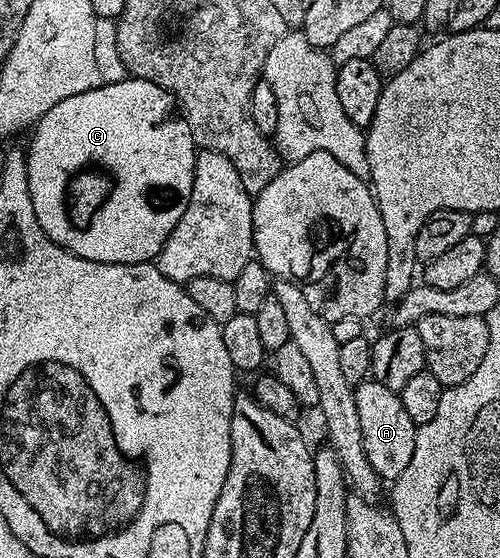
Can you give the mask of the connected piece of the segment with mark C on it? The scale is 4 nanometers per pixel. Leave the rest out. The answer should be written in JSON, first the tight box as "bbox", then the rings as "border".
{"bbox":[25,77,199,263],"border":[[[128,77],[118,83],[104,83],[95,89],[87,89],[87,93],[75,93],[75,97],[67,97],[67,101],[59,101],[55,109],[51,109],[32,128],[33,136],[29,139],[29,147],[25,151],[27,165],[27,185],[31,193],[31,205],[35,205],[35,217],[43,229],[43,233],[55,245],[83,257],[87,261],[100,263],[148,263],[156,260],[163,249],[167,237],[171,237],[171,229],[179,225],[179,217],[183,217],[183,209],[187,209],[187,201],[191,197],[191,185],[195,177],[195,165],[199,148],[193,144],[191,129],[184,118],[165,119],[169,115],[171,96],[159,85],[151,81]]]}

